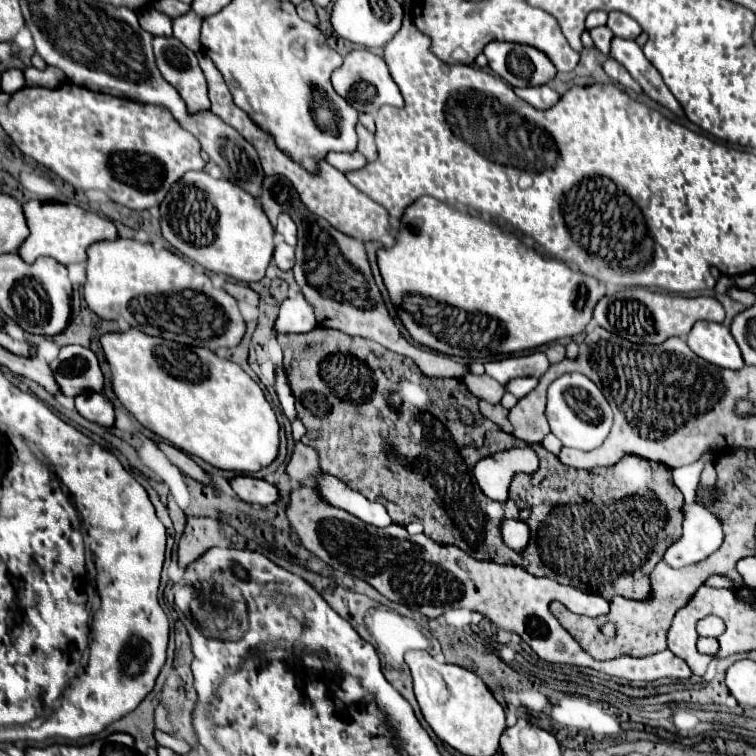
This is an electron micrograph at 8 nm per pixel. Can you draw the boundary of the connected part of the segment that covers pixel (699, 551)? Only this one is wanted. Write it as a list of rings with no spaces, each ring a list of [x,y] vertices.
[[[684,505],[684,535],[666,553],[664,561],[672,567],[692,565],[712,555],[722,545],[722,525],[720,521],[702,505]]]

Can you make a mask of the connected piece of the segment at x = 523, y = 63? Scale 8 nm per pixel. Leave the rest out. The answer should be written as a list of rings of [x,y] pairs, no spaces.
[[[494,41],[484,47],[488,67],[512,87],[544,85],[556,75],[554,65],[528,45]]]

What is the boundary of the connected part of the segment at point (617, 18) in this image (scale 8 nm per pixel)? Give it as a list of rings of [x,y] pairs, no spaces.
[[[610,13],[608,15],[608,25],[612,29],[612,33],[620,39],[636,39],[642,33],[642,27],[628,15],[624,13]]]

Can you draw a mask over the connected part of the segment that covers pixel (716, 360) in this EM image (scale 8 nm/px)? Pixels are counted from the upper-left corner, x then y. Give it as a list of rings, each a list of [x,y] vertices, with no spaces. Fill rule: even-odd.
[[[698,321],[686,337],[688,347],[704,361],[738,371],[744,367],[744,359],[740,357],[740,349],[730,333],[730,329],[722,323]]]

